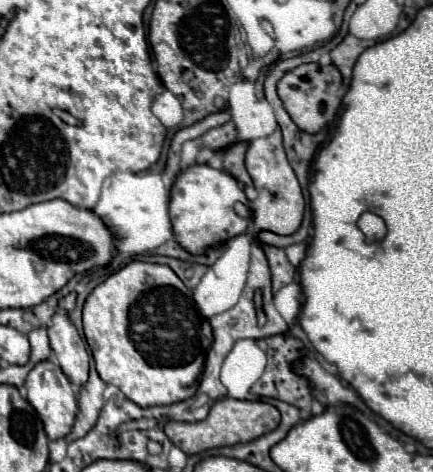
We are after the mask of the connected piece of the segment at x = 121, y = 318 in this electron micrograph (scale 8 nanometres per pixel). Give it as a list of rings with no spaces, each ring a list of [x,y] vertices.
[[[132,260],[122,270],[110,274],[86,298],[82,310],[84,336],[92,350],[98,376],[122,390],[138,406],[164,406],[192,398],[204,368],[204,354],[210,348],[212,326],[198,312],[192,290],[166,264]]]

